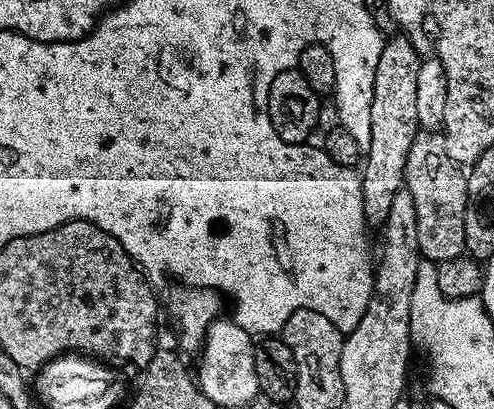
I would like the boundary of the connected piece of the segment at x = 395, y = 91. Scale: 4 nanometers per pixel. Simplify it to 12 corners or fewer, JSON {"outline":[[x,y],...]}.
{"outline":[[385,39],[374,70],[362,208],[386,222],[421,131],[422,57]]}

